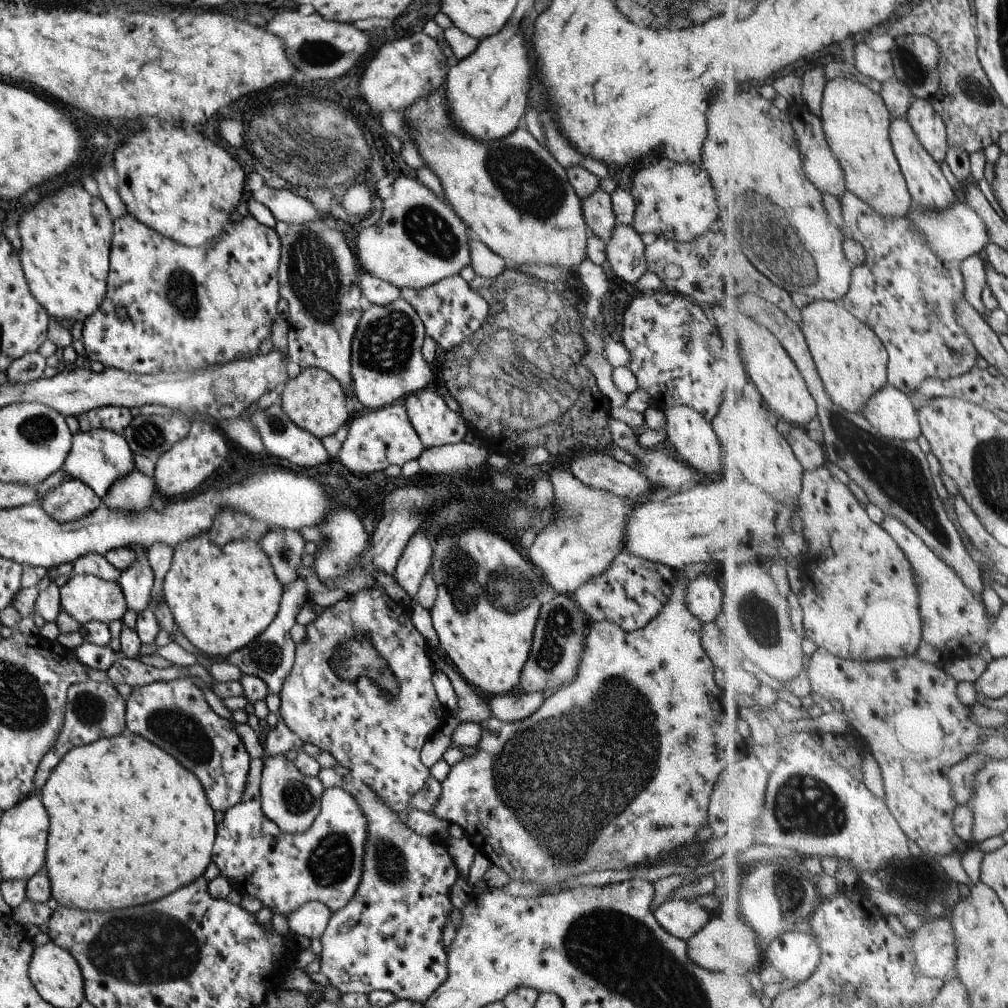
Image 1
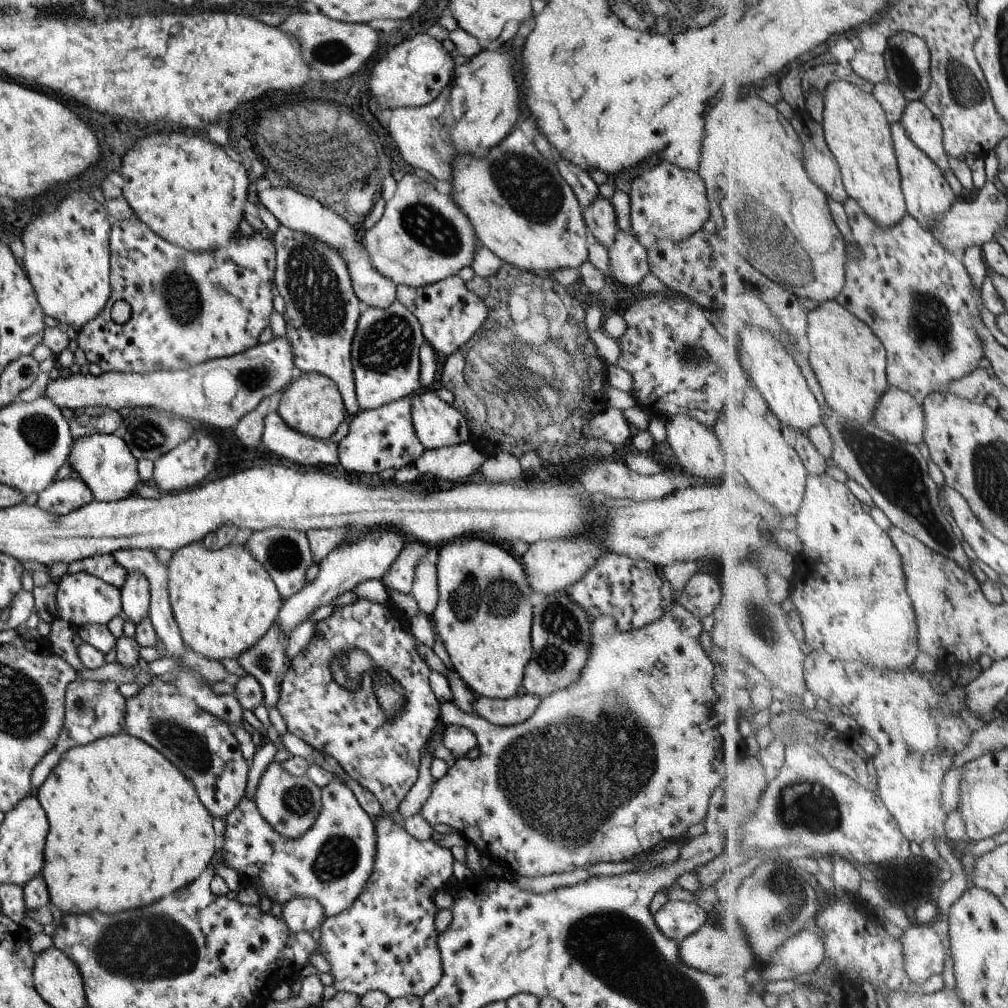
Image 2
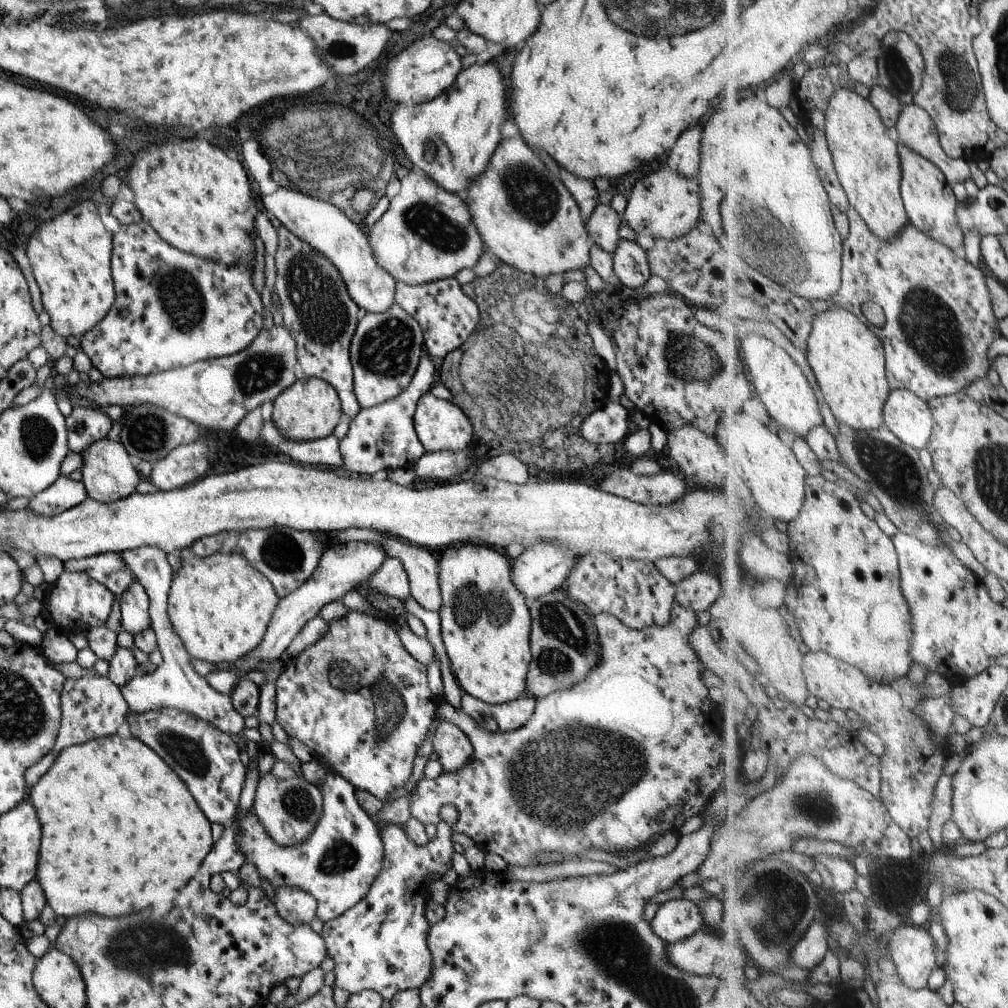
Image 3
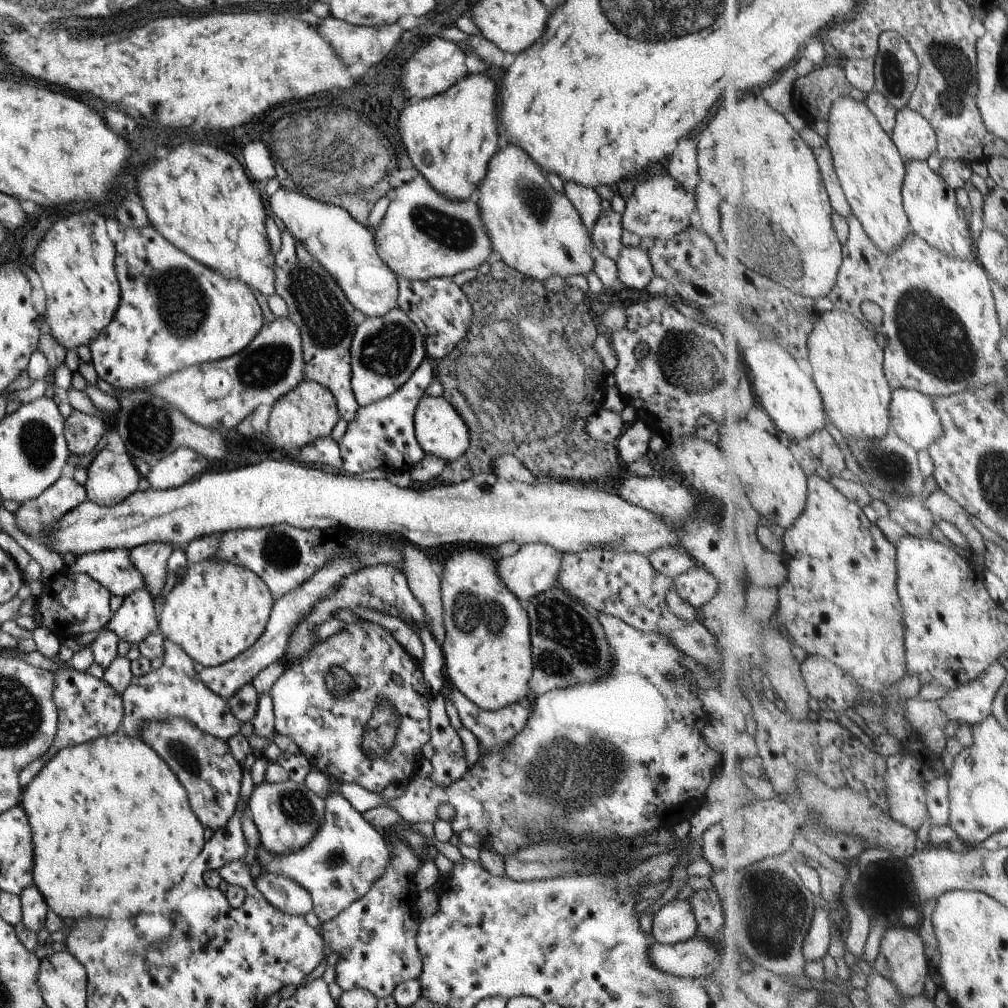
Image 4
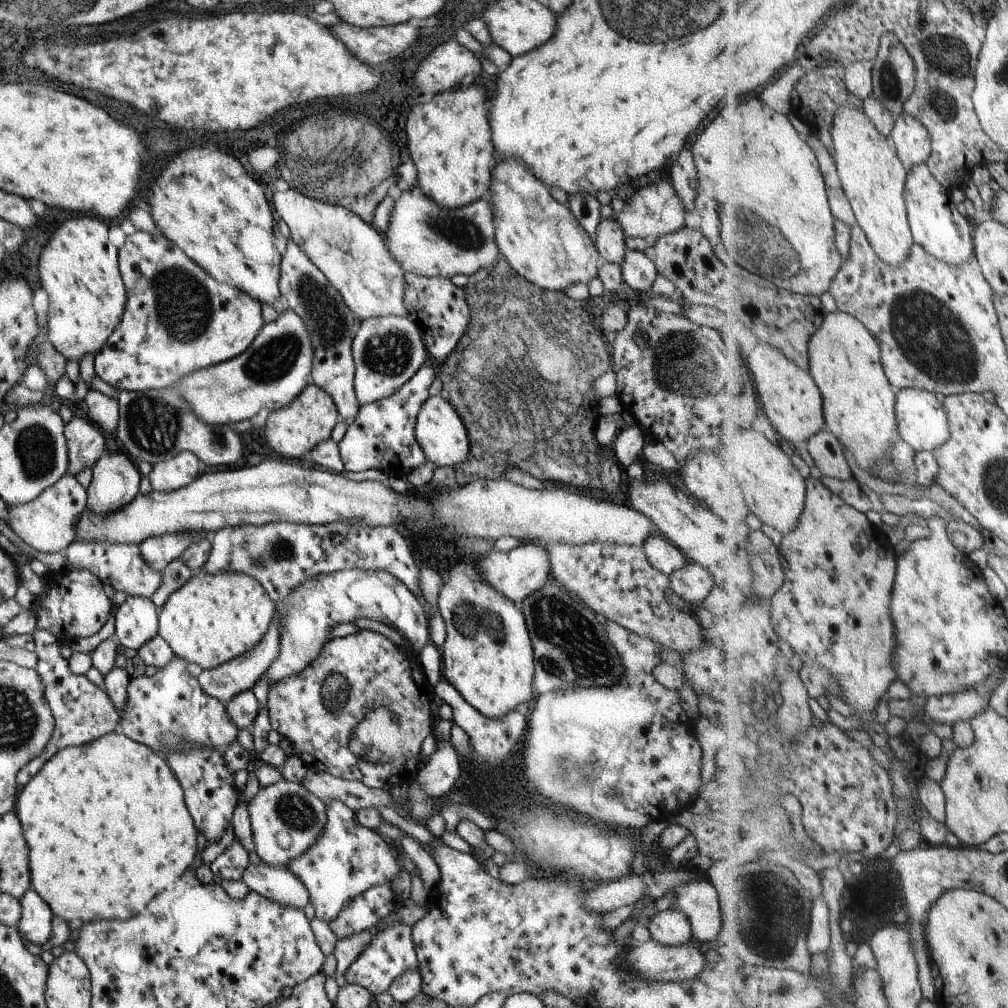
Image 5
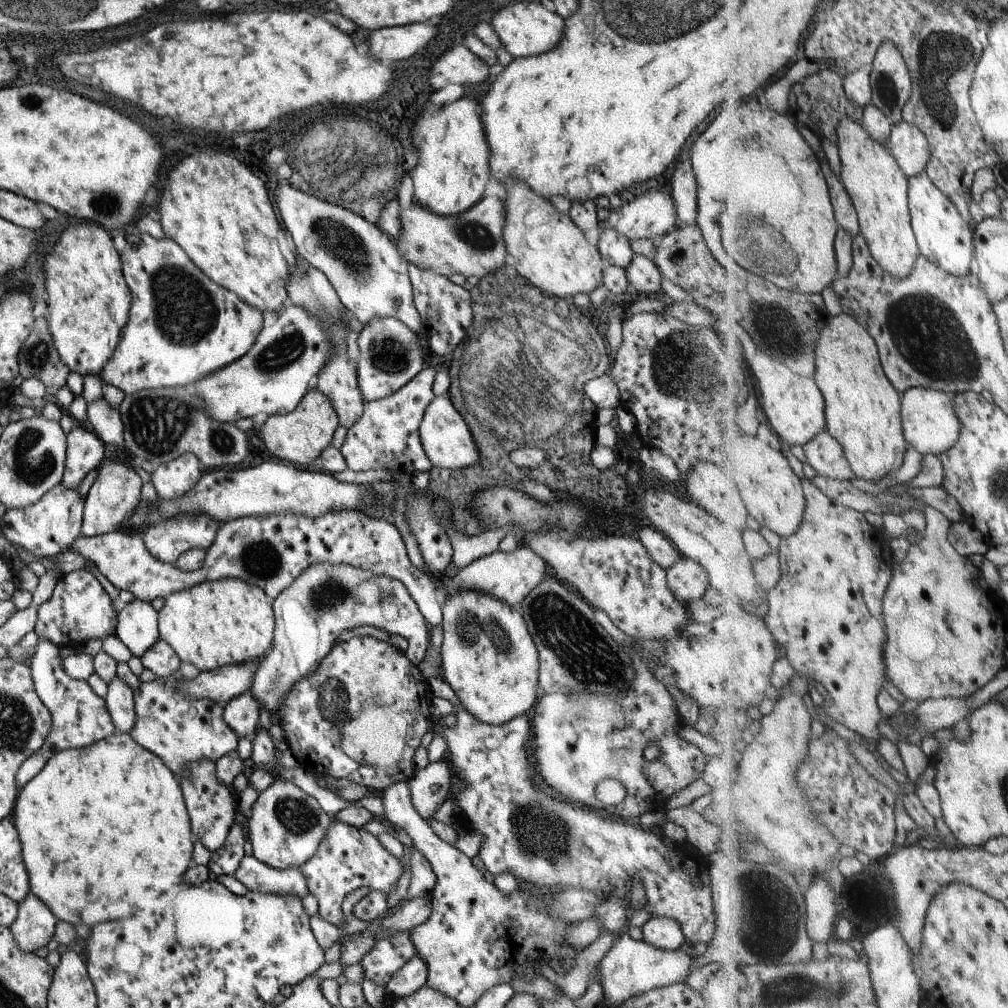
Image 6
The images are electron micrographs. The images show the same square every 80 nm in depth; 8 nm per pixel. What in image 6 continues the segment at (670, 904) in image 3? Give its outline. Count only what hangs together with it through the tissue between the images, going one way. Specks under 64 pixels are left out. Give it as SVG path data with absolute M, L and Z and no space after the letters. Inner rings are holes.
M651 917L642 926L641 932L641 940L661 950L678 949L684 940L678 922L671 917Z

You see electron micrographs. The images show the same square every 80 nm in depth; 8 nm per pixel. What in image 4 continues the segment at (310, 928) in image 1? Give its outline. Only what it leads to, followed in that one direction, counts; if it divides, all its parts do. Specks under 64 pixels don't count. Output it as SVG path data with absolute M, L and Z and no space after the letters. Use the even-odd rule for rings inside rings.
M260 871L255 878L251 878L251 881L265 901L283 914L304 917L312 910L309 894L287 876Z

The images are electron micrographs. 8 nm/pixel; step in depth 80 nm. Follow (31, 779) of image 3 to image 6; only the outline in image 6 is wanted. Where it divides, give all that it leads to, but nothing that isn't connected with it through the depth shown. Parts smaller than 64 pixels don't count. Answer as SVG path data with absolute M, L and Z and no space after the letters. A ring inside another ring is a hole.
M37 637L34 648L33 655L29 656L30 675L39 700L49 711L51 726L39 750L28 756L17 769L14 779L18 788L29 782L53 753L63 749L83 748L116 732L104 698L93 693L87 681L74 679L65 674L62 667L62 653L58 651L62 649L43 637Z

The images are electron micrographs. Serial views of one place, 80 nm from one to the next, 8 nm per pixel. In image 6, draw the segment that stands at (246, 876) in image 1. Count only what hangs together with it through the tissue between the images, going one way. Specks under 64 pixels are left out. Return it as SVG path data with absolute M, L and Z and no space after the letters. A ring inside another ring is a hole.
M334 817L331 820L332 823L319 841L313 856L299 865L298 869L305 879L308 893L317 900L316 914L329 924L341 927L345 924L340 909L345 894L361 886L368 886L387 895L403 868L375 836L364 829L346 825Z

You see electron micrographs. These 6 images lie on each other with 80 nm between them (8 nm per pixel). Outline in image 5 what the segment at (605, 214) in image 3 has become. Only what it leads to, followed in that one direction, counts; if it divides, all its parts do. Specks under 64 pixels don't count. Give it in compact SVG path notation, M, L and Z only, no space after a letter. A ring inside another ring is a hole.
M613 216L600 220L598 223L595 230L594 246L600 261L621 264L626 250L625 237Z

